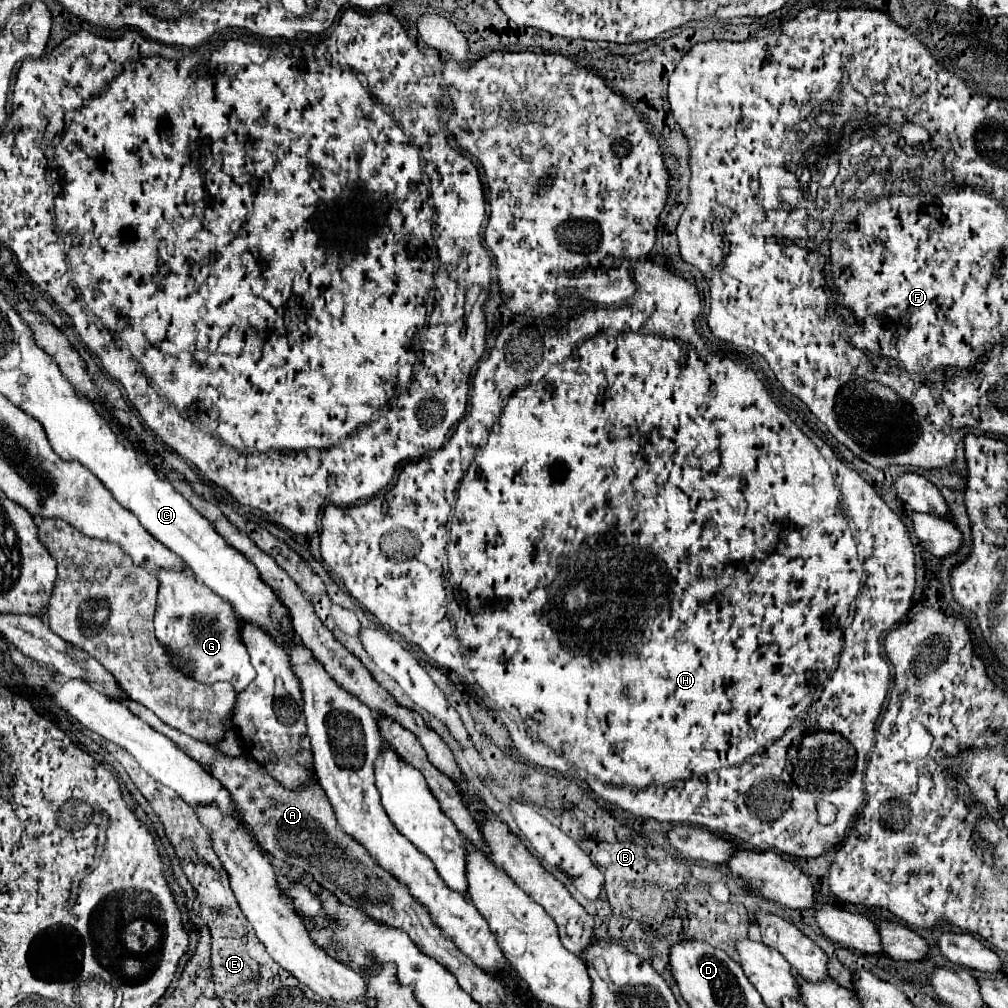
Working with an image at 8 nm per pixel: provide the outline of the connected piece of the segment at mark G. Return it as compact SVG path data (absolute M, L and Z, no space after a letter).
M162 571L158 575L158 607L156 607L156 637L162 645L178 651L182 663L194 663L194 679L206 685L228 681L240 693L254 679L254 667L248 651L238 637L238 615L228 601L210 591L204 583L184 573Z

